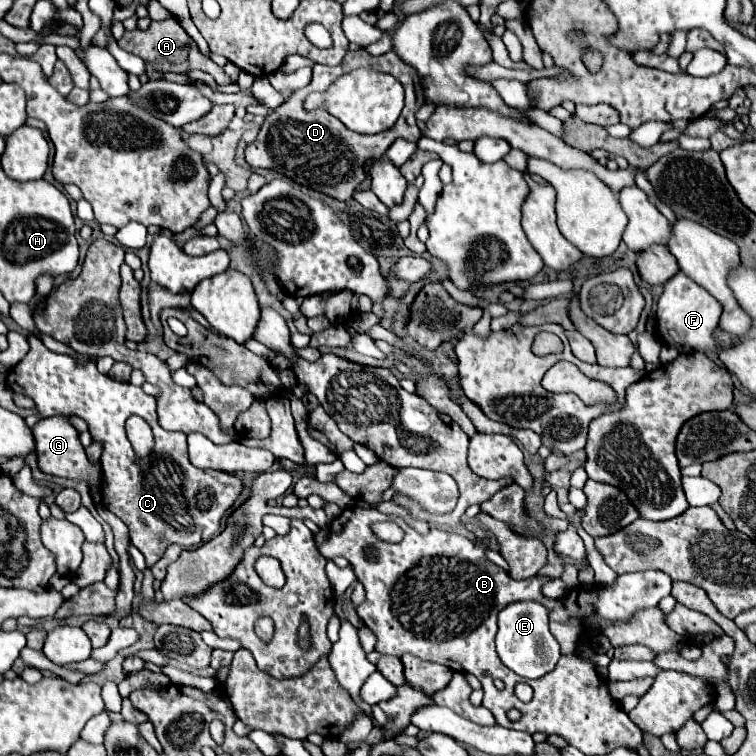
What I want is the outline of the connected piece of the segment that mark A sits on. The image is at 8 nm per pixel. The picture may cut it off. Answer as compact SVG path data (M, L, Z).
M169 15L163 21L151 21L149 29L145 29L145 31L141 31L141 29L125 31L121 41L119 41L119 47L133 53L133 55L137 55L137 57L141 57L143 61L151 63L157 71L187 73L191 69L201 69L201 71L211 73L221 85L223 85L223 81L229 81L229 77L223 73L223 69L199 51L197 43L187 35L187 31L181 27L179 19L175 15Z

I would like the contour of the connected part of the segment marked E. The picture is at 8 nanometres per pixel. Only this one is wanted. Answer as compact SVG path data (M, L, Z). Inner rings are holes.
M521 601L511 603L499 613L499 633L497 633L497 653L501 661L525 679L539 679L553 671L559 659L559 643L549 631L547 609L541 603Z

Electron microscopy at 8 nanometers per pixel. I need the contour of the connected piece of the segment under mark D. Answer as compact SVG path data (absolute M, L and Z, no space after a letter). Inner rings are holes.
M365 49L349 51L345 55L345 59L335 67L325 67L325 65L313 67L313 81L305 89L293 91L293 95L287 97L287 101L281 107L277 107L275 111L271 111L267 115L257 139L247 145L245 159L253 169L259 169L259 167L273 169L307 189L325 193L339 201L349 201L353 197L353 193L357 191L357 187L367 179L367 171L363 169L365 163L381 159L395 139L419 141L421 131L417 127L415 113L423 103L425 103L425 95L423 95L423 89L419 87L417 73L409 65L405 65L401 59L397 59L397 55L393 51L389 51L381 57L369 55ZM357 67L367 67L367 69L375 69L381 73L389 73L395 79L399 79L399 83L403 85L405 109L403 109L399 121L389 131L383 131L377 135L363 135L363 133L349 131L339 119L335 119L333 115L329 115L323 109L305 111L303 101L305 101L307 93L327 89L339 75L345 75Z

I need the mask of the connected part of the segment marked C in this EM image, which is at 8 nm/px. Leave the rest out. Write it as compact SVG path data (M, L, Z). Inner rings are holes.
M27 335L29 341L29 353L17 363L17 385L21 391L35 401L35 409L39 417L49 417L49 415L77 415L83 417L89 423L89 431L93 439L103 441L103 455L101 455L101 465L103 465L103 481L105 481L105 493L109 497L109 511L113 511L127 527L131 535L131 543L145 555L147 567L157 563L165 549L171 543L179 543L181 547L199 547L211 539L219 531L219 521L223 519L225 511L235 503L235 499L241 493L243 483L225 471L215 471L215 469L197 469L189 463L187 457L187 435L181 431L165 431L157 423L157 413L155 413L155 397L143 393L141 387L135 387L131 383L121 383L111 379L109 375L103 375L97 371L97 363L91 359L87 363L77 363L71 355L59 355L49 351L37 335ZM129 415L139 415L143 417L155 435L155 449L149 457L141 459L135 463L135 453L133 447L125 435L125 419Z

